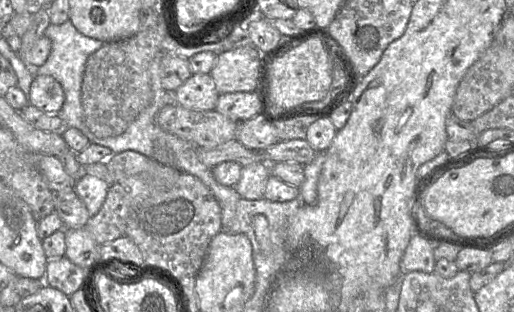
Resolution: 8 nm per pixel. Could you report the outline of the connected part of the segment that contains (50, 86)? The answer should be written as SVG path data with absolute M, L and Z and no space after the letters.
M34 74L29 104L49 114L58 114L65 101L61 84L52 76Z

